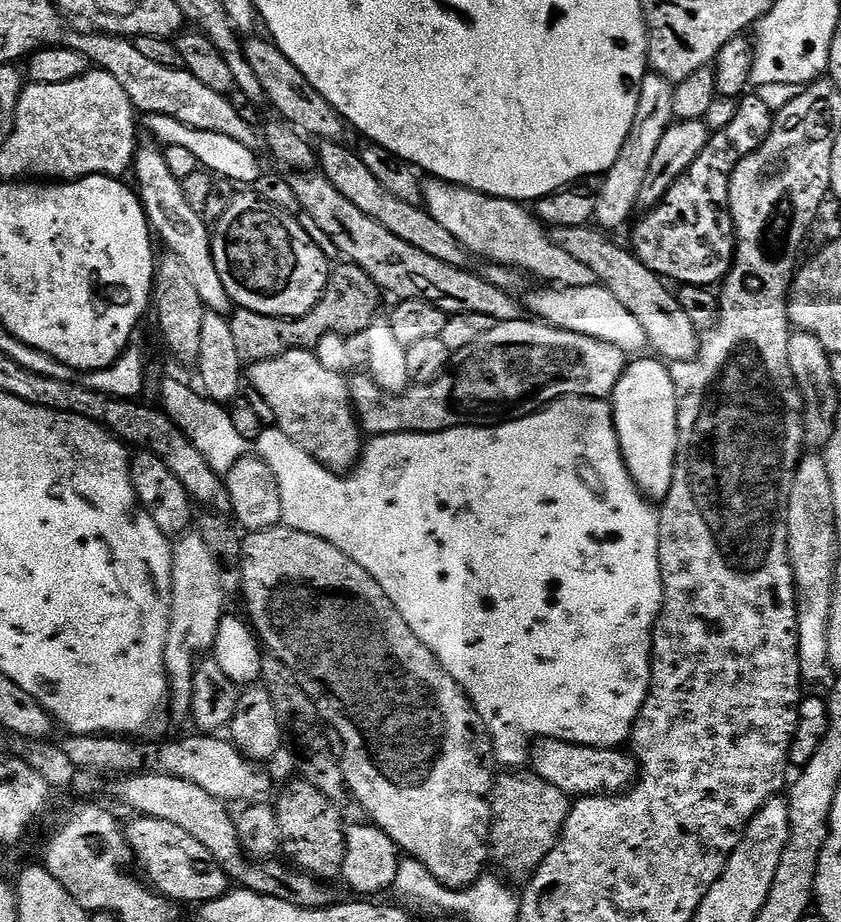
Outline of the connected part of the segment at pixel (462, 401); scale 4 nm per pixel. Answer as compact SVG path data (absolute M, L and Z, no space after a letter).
M532 318L501 320L494 326L494 330L490 330L490 334L466 346L466 350L455 353L451 357L448 371L432 384L412 384L405 392L384 392L371 374L351 377L352 406L356 410L356 419L361 429L369 437L389 436L399 432L445 432L465 426L491 426L503 424L506 420L521 420L564 396L608 400L629 363L625 352L610 342L553 328Z

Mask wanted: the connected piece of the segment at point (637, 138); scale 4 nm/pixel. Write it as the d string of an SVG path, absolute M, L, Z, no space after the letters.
M649 71L645 76L640 87L638 110L634 114L634 126L614 162L614 166L610 166L610 170L603 173L600 182L594 220L601 229L620 228L628 219L630 219L629 221L633 219L632 212L637 211L638 190L642 190L642 182L646 182L646 170L650 170L654 150L658 150L658 142L662 142L662 134L666 134L666 130L674 122L672 114L674 110L673 87L673 81L656 72Z

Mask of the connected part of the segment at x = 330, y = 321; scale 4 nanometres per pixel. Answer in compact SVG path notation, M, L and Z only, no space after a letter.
M351 262L341 263L341 268L331 273L328 285L322 294L322 298L305 316L289 318L287 316L267 316L258 314L254 310L236 308L231 313L228 325L230 335L234 337L234 346L238 350L241 361L248 364L257 364L270 358L278 358L286 354L292 348L315 349L316 343L327 332L333 332L336 336L347 338L367 332L372 321L377 319L380 308L381 289L377 288L371 278Z

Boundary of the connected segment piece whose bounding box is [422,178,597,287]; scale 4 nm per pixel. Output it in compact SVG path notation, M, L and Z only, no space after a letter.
M435 178L425 179L422 187L422 204L430 218L450 230L469 257L477 256L483 262L500 264L520 274L529 272L540 280L549 280L547 283L552 286L588 287L597 283L594 270L570 258L562 246L553 242L549 229L529 209L527 212L523 203L504 200L501 196L488 196L484 192Z

